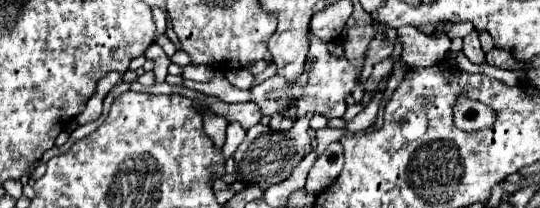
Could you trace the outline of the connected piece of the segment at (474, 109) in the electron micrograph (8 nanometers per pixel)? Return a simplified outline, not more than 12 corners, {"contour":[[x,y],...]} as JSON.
{"contour":[[458,96],[454,124],[472,132],[490,127],[496,113],[478,101]]}

